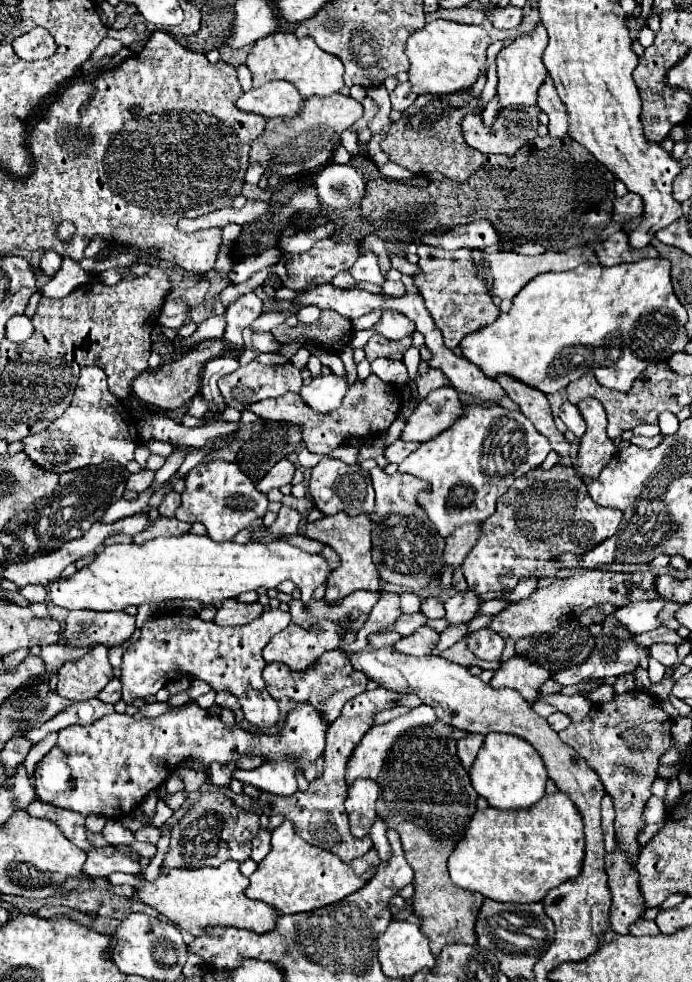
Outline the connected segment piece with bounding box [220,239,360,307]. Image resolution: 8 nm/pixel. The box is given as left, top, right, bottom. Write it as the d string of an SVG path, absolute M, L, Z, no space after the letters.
M322 239L322 241L318 241L310 251L306 251L306 253L284 253L278 263L264 267L262 271L258 271L251 276L248 281L236 283L236 285L228 285L228 287L220 293L220 301L222 301L224 307L228 307L228 305L234 303L238 297L242 297L242 295L246 295L246 293L252 293L269 275L276 275L276 277L282 281L282 285L288 287L288 289L302 289L302 287L306 287L310 281L330 283L336 273L340 273L342 269L350 269L350 267L356 263L358 257L360 257L360 251L358 251L356 245L342 245L342 243L334 241L334 239Z

